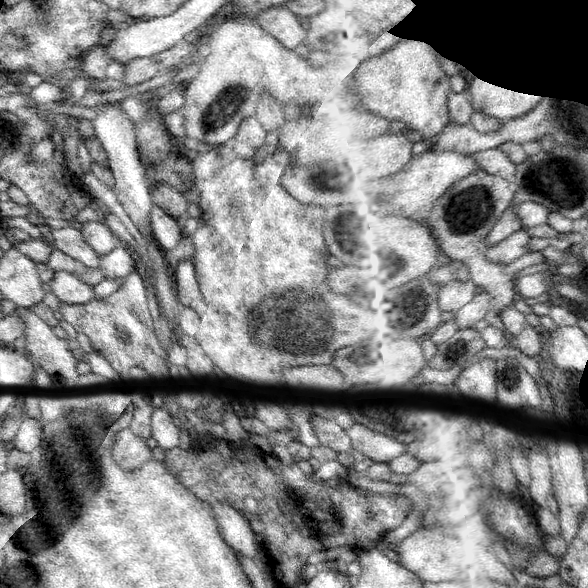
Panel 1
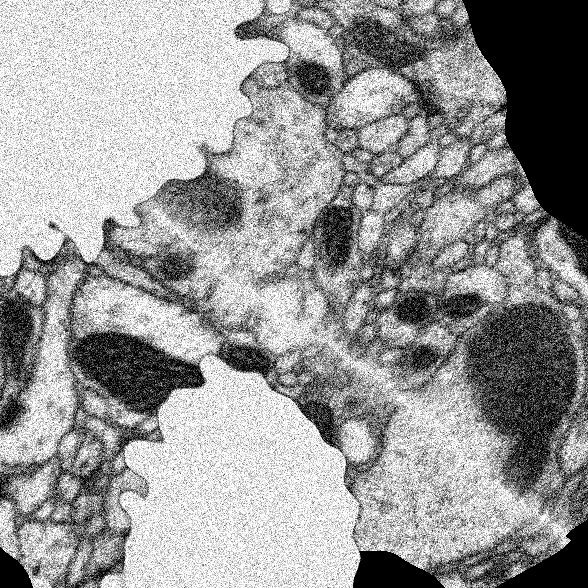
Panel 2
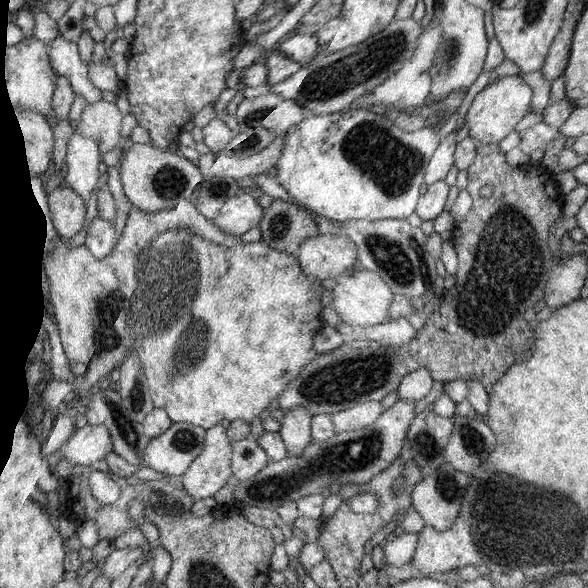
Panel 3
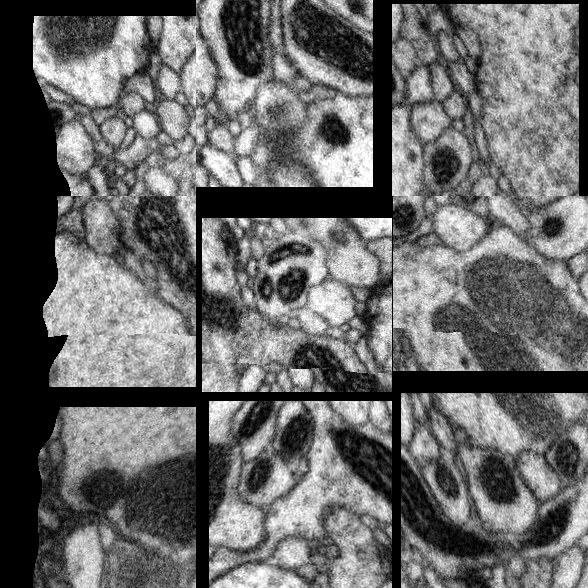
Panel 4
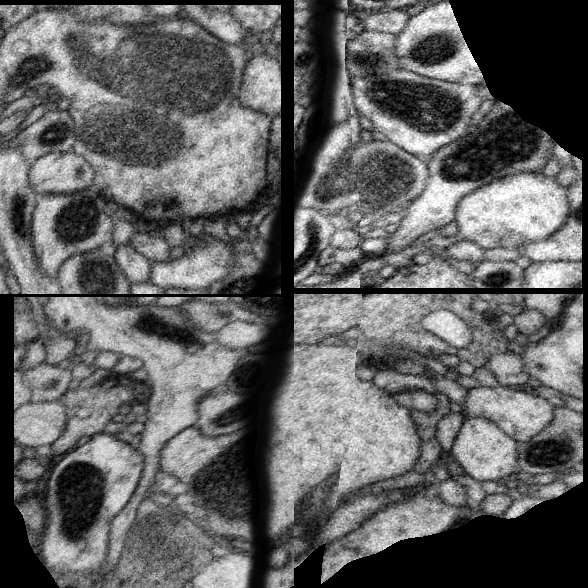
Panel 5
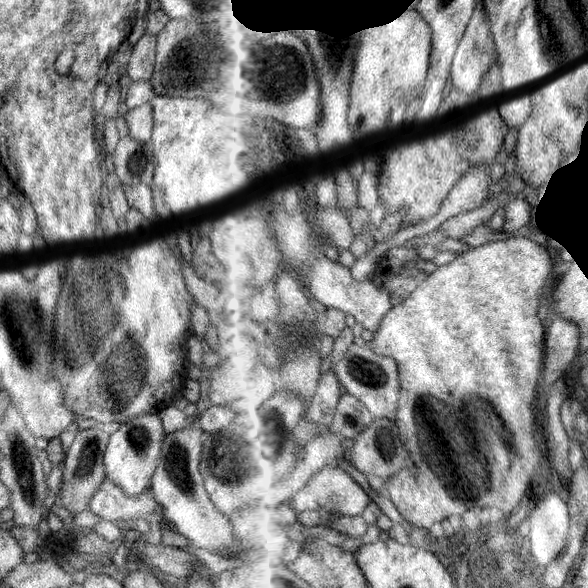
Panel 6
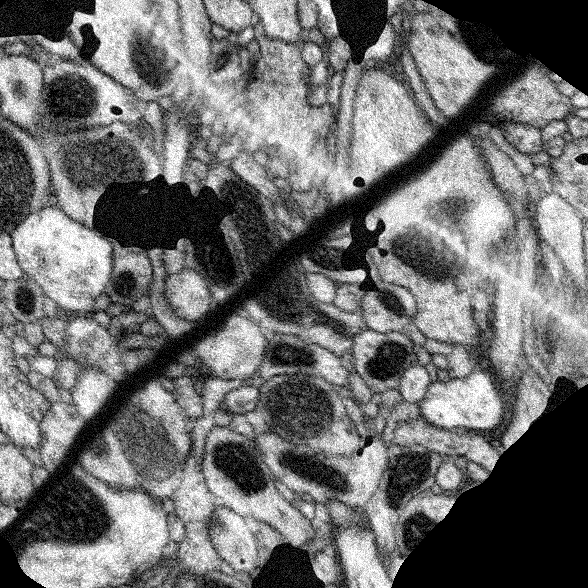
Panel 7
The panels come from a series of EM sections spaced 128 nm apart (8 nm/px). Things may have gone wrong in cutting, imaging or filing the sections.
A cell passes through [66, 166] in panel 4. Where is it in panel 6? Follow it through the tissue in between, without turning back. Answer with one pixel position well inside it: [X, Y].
[558, 107]

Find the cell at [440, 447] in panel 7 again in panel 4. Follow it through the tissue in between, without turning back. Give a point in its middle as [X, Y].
[361, 571]

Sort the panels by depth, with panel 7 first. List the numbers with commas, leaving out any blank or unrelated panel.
7, 6, 5, 4, 3, 2, 1

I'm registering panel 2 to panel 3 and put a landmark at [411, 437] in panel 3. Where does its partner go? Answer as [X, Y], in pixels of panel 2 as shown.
[401, 283]

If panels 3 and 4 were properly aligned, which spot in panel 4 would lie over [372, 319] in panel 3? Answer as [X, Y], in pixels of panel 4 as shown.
[315, 325]

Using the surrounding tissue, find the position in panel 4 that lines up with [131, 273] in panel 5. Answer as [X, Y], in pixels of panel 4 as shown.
[426, 442]

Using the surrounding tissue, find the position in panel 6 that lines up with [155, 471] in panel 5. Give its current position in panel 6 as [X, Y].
[435, 535]

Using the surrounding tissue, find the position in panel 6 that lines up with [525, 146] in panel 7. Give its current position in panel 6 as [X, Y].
[563, 432]

